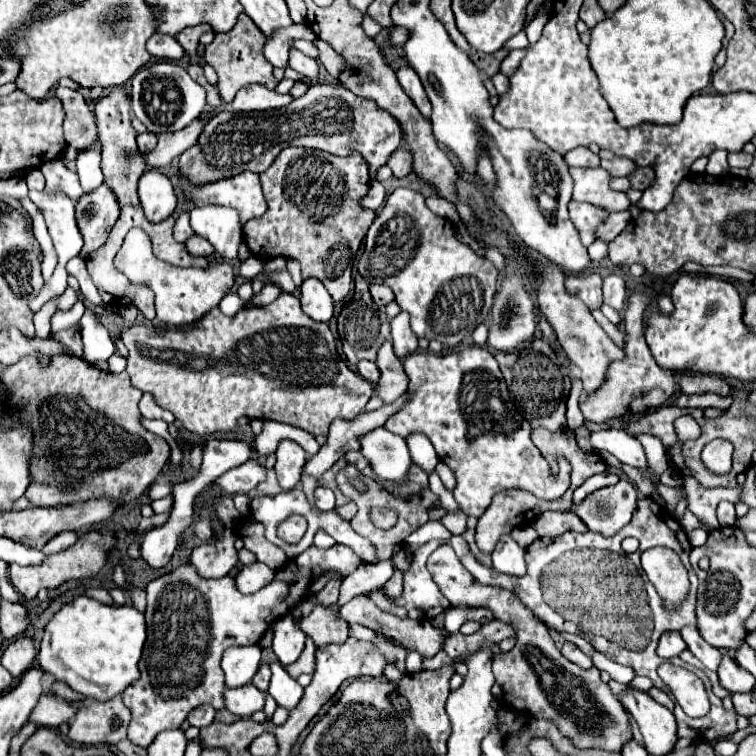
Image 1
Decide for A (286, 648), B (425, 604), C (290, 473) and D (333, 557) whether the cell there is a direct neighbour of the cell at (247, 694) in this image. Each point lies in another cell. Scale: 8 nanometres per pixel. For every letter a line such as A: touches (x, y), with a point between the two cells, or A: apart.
A: apart
B: apart
C: apart
D: touches (222, 698)

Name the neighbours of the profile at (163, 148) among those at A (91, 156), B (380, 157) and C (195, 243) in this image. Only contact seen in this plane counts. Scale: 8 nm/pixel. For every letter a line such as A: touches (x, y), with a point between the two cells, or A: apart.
A: apart
B: touches (196, 140)
C: apart

